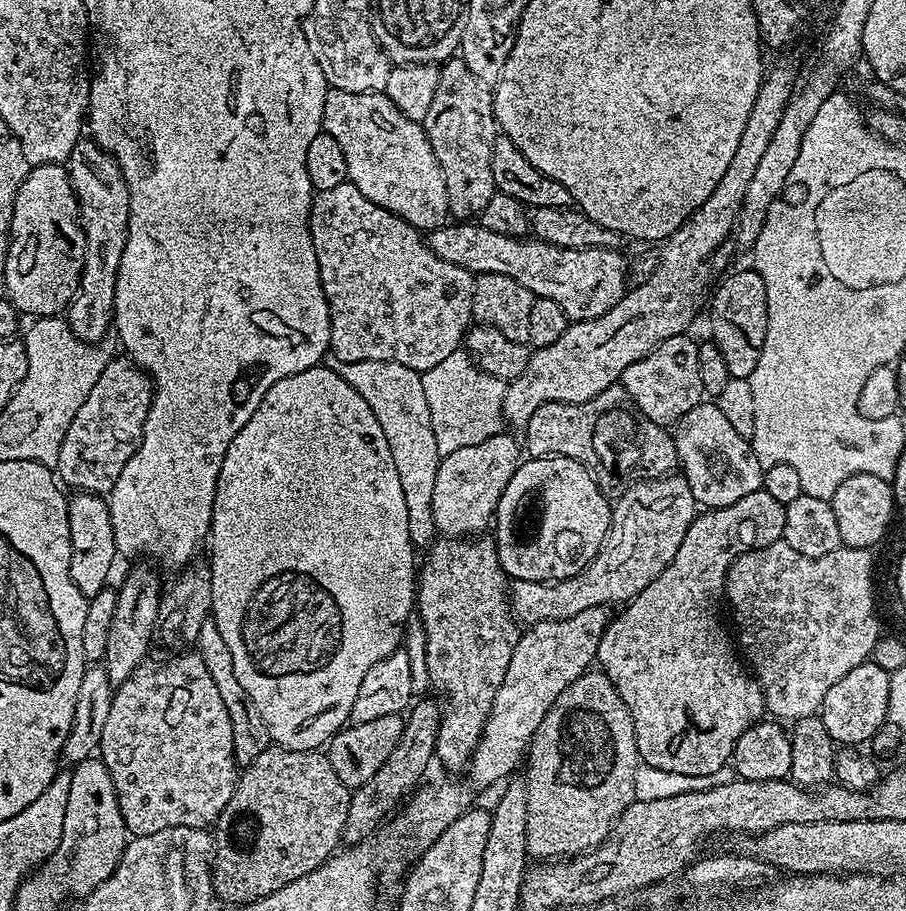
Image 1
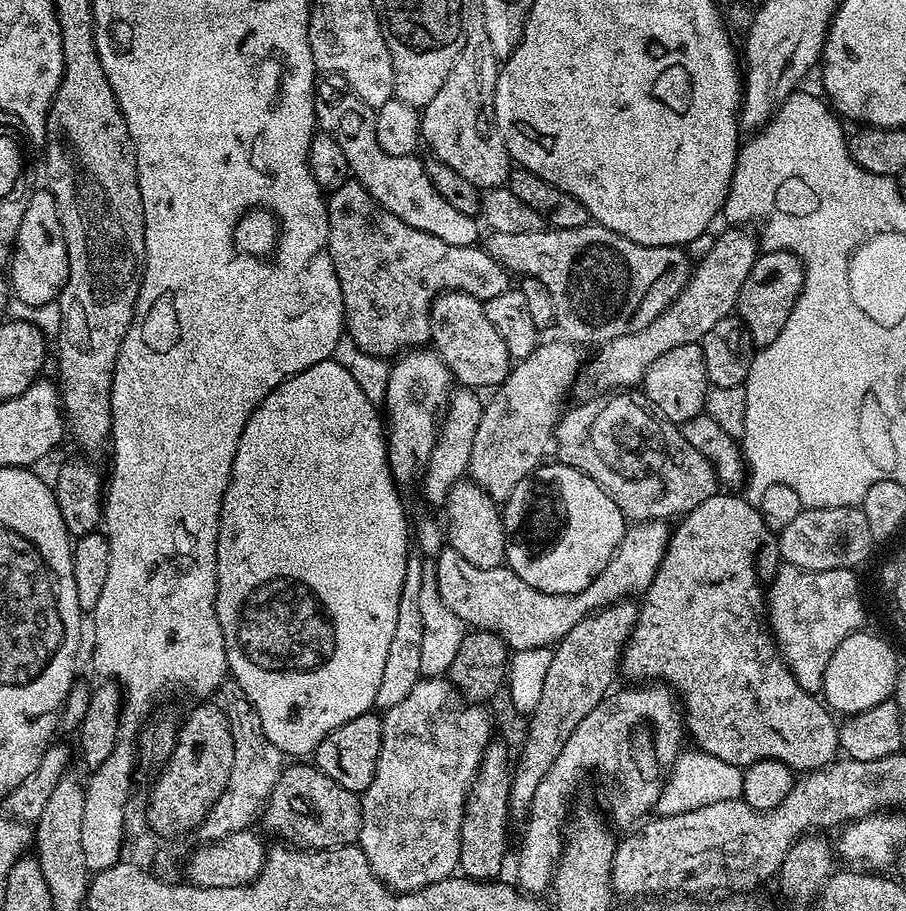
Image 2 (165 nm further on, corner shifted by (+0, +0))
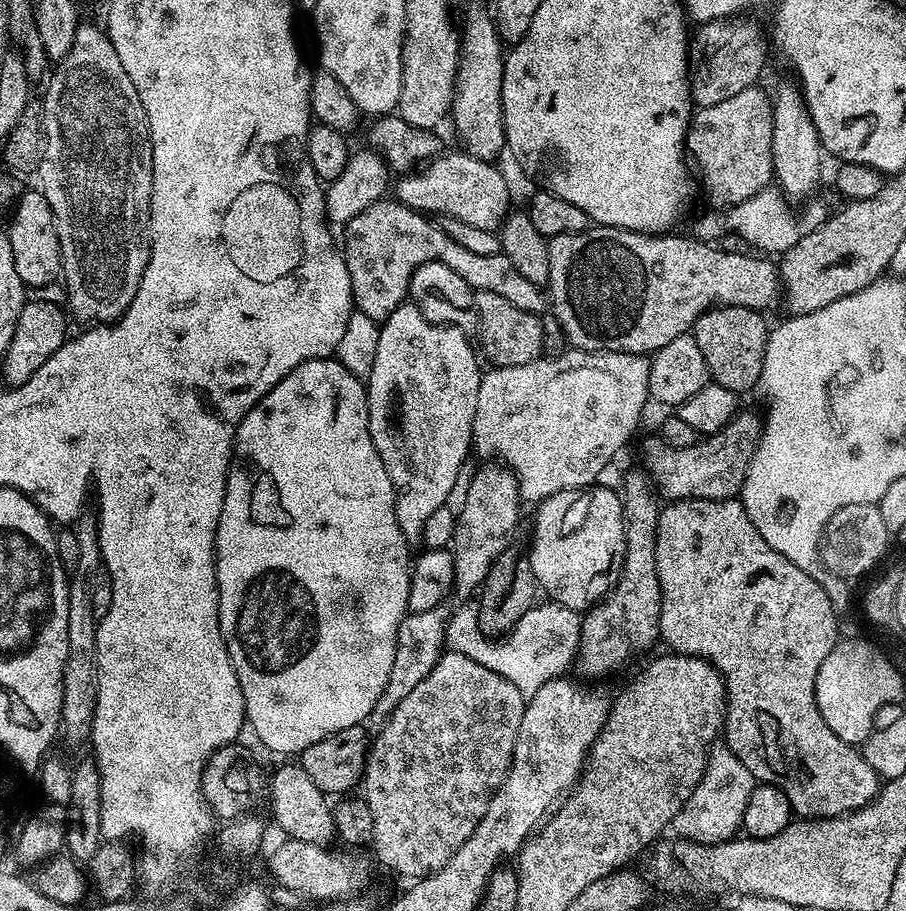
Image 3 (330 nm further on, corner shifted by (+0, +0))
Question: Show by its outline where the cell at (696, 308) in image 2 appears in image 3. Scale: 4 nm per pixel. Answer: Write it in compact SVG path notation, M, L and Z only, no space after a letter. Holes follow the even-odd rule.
M580 348L567 350L561 356L552 356L531 360L522 366L489 367L481 375L478 386L478 406L474 406L474 426L472 427L472 447L475 455L480 455L481 461L488 462L495 458L509 468L516 476L520 487L520 499L539 505L541 500L550 498L559 492L569 492L579 488L595 485L596 480L604 472L604 467L620 452L620 447L632 436L632 431L640 424L640 415L644 412L644 403L649 403L648 379L650 378L650 360L647 355L638 352L583 352Z

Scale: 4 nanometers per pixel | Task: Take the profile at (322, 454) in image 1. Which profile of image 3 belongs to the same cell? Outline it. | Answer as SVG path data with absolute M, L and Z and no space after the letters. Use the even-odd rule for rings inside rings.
M335 358L327 360L307 360L298 365L278 386L261 398L256 405L242 418L242 422L236 431L234 451L232 453L232 465L228 468L228 481L226 482L226 494L222 502L222 514L218 518L218 530L216 531L216 588L220 591L220 629L224 635L224 641L230 654L230 662L238 674L238 682L242 686L242 698L244 699L244 715L249 729L256 731L256 736L272 752L281 752L284 758L292 758L301 752L305 752L314 742L322 742L330 734L338 730L346 730L355 724L363 725L368 719L370 710L382 698L382 690L386 690L386 682L390 678L390 666L394 666L394 650L398 638L398 626L404 620L408 612L408 595L410 594L410 578L412 577L412 566L410 563L410 545L407 538L402 534L396 517L396 487L390 482L390 474L386 474L386 466L370 438L368 429L368 394L365 385L346 366L342 366Z

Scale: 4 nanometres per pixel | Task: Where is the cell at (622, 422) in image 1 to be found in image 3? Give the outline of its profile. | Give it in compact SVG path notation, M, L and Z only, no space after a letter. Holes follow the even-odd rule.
M737 411L735 418L722 430L712 436L697 439L694 446L675 448L660 439L659 435L652 437L644 444L644 462L642 468L650 475L655 490L665 501L674 500L730 500L739 497L742 486L746 482L746 470L754 458L754 450L760 441L760 432L764 428L761 413Z

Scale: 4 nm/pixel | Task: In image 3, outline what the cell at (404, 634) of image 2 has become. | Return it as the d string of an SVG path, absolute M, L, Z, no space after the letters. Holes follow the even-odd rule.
M415 302L399 304L380 324L374 370L370 370L366 381L368 429L386 466L386 474L390 474L390 482L396 487L398 526L412 546L421 543L426 518L444 506L459 471L469 459L468 452L470 456L473 451L474 406L478 406L482 367L473 341L471 344L464 336L467 336L465 329L428 321Z

